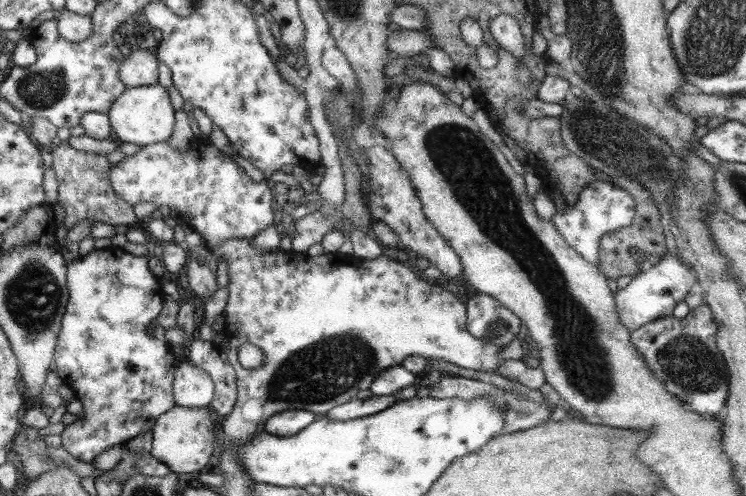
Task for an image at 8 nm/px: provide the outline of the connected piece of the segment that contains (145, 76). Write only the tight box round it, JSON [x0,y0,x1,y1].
[119,49,158,87]

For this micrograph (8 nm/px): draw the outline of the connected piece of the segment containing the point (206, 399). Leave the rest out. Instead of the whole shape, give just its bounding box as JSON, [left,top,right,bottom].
[172,360,214,408]

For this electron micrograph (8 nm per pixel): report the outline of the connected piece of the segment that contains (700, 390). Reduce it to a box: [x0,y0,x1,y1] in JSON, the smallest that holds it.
[629,303,728,416]

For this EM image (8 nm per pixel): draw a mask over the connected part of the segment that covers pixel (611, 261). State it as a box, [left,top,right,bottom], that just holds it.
[598,180,666,279]

